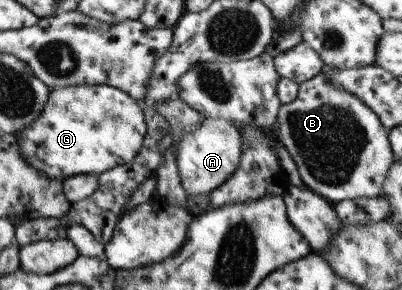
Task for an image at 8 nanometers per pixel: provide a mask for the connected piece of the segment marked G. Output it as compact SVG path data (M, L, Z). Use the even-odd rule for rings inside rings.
M68 86L50 91L40 118L16 134L20 152L48 178L98 175L131 163L144 142L147 124L136 99L111 86Z

